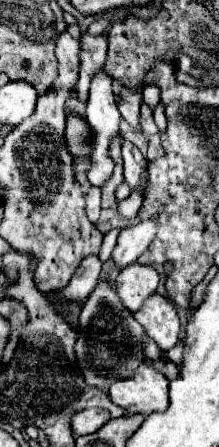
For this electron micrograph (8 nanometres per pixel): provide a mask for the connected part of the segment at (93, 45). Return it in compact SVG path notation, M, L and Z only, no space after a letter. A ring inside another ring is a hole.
M83 34L81 48L81 76L77 84L77 98L79 102L87 104L91 80L103 70L103 64L107 60L107 38Z

